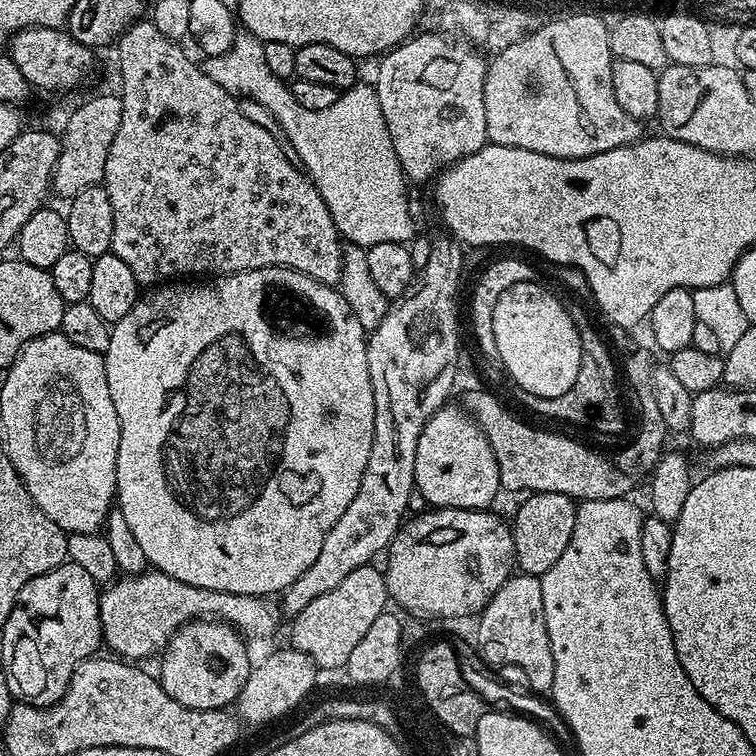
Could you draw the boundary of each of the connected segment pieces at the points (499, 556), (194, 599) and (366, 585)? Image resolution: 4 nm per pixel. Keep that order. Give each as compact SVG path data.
M432 508L424 510L421 516L405 519L400 529L396 531L396 536L386 549L386 558L390 562L388 571L388 584L392 592L396 592L397 602L408 604L408 608L413 608L415 612L444 612L444 616L456 616L456 612L472 612L478 608L481 611L488 605L490 598L506 582L508 577L513 575L516 568L516 555L514 554L514 538L512 537L512 526L507 519L503 520L500 516L495 516L492 510L477 510L475 508Z
M145 570L139 576L121 575L113 579L100 594L103 643L109 648L109 653L125 661L144 662L140 660L163 653L174 633L197 618L219 618L225 624L232 625L245 638L272 636L282 621L277 605L275 608L272 603L271 599L263 596L243 596L190 586L155 570Z
M368 569L355 572L355 575L348 577L348 580L339 586L334 586L334 590L314 598L314 602L310 602L306 610L291 617L291 647L297 648L299 652L311 658L317 669L343 669L354 646L358 645L366 630L374 623L382 603L384 603L384 589L380 577Z

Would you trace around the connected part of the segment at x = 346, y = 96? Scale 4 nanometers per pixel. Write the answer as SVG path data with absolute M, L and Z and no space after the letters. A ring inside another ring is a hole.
M247 34L237 35L233 39L232 49L226 54L207 57L202 67L205 74L213 82L218 82L218 86L222 86L222 90L226 90L231 96L258 102L266 106L270 114L274 114L278 126L286 130L288 144L294 146L299 167L312 181L318 194L322 194L322 202L326 202L326 210L330 210L334 218L334 226L348 244L357 244L359 248L367 250L370 246L378 246L378 242L408 244L413 239L412 208L408 205L409 185L400 169L386 118L382 118L382 105L378 102L378 94L371 83L358 82L353 88L343 89L337 95L334 106L329 106L326 110L306 110L306 106L294 102L291 87L266 67L263 43Z

